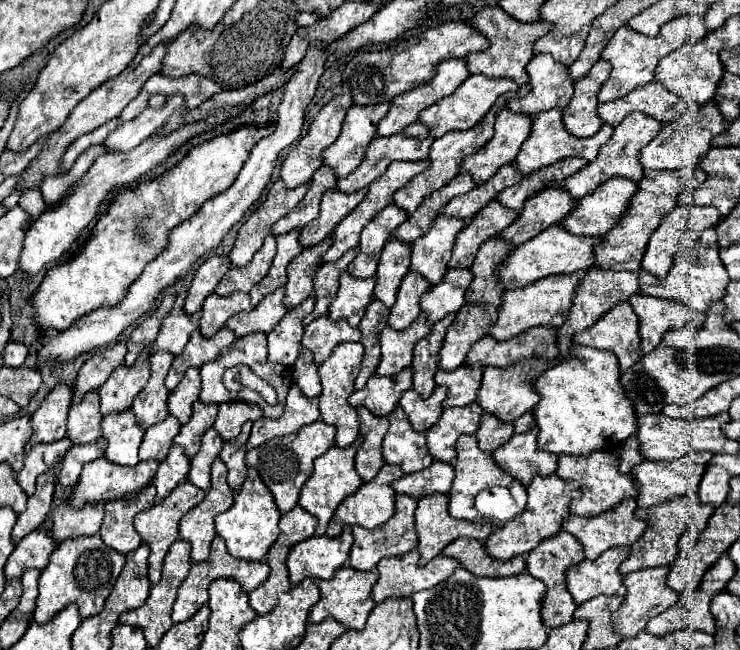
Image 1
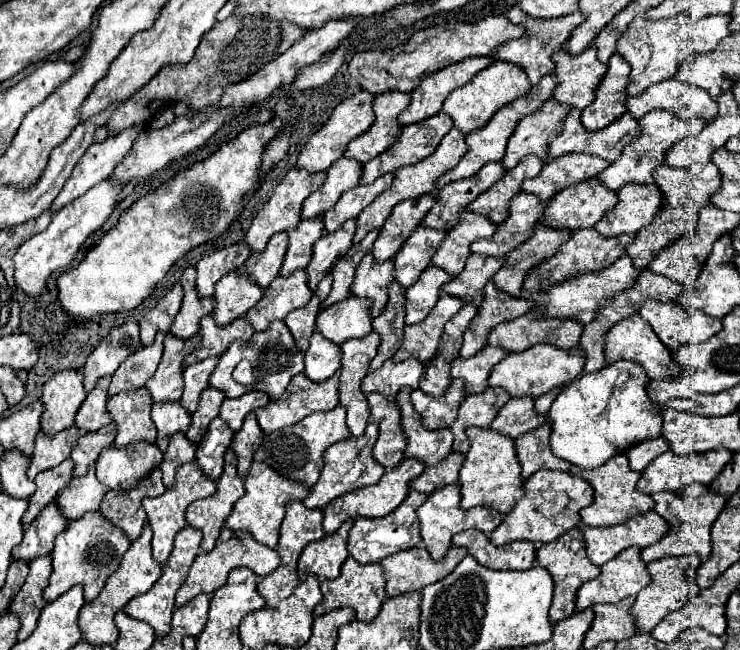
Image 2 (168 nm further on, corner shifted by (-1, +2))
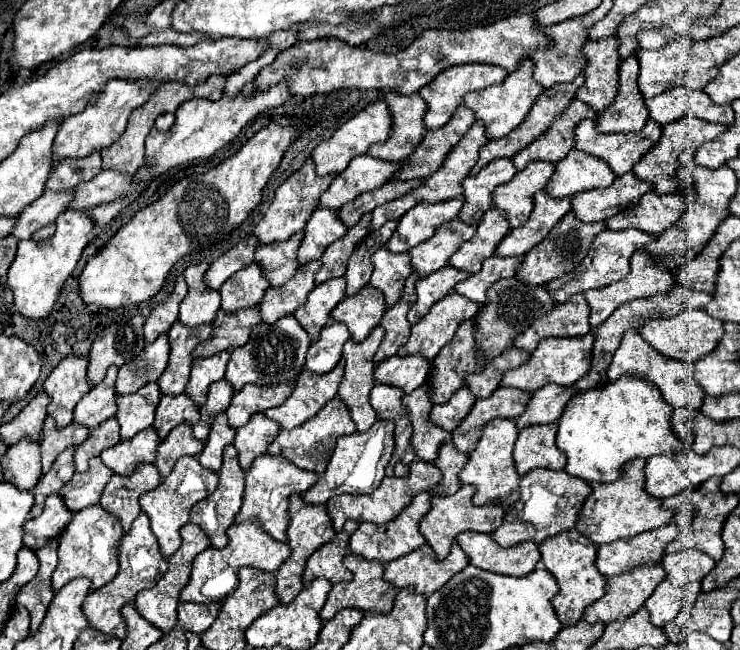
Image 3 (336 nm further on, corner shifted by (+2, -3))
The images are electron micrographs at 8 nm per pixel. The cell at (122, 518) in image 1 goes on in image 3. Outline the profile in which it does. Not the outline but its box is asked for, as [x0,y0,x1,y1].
[101,463,161,531]

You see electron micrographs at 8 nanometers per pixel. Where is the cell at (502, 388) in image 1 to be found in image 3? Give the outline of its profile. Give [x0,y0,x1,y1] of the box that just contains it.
[501,333,593,391]

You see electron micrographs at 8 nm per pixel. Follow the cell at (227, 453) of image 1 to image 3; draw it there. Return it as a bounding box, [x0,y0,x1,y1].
[233,413,281,471]

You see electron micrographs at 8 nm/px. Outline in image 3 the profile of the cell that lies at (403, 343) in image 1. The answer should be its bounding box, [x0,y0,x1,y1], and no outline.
[399,293,479,361]

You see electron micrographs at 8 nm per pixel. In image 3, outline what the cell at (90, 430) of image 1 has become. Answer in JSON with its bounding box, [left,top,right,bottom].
[73,367,117,429]

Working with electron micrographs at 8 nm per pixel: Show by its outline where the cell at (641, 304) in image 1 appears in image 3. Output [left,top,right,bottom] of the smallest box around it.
[639,309,723,361]

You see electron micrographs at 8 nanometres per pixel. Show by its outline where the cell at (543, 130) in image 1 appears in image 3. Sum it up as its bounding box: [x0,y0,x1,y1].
[575,119,661,175]

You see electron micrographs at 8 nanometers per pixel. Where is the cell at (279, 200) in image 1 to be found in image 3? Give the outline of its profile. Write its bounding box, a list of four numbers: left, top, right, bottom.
[253,159,337,243]

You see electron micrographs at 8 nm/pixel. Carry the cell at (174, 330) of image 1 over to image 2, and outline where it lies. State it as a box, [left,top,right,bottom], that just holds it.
[170,266,212,340]

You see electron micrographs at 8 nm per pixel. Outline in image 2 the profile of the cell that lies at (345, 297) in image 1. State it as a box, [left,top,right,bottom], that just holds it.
[350,254,392,316]

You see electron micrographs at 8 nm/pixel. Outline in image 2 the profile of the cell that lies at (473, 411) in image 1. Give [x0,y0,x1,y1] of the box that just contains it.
[450,388,508,454]

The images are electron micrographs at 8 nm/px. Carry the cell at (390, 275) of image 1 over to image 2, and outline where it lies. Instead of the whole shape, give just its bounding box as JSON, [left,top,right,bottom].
[392,226,444,288]

